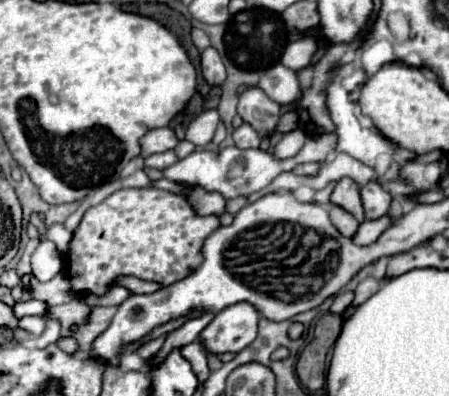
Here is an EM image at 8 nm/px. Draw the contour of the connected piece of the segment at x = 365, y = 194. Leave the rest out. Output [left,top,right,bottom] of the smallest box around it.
[360,180,392,220]

